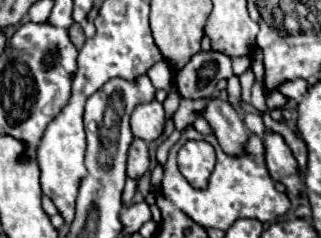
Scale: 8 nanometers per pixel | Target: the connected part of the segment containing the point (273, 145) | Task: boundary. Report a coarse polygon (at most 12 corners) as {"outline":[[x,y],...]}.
{"outline":[[263,136],[271,178],[297,196],[301,178],[283,136]]}

